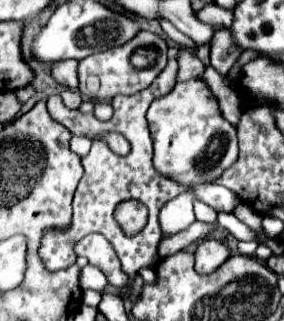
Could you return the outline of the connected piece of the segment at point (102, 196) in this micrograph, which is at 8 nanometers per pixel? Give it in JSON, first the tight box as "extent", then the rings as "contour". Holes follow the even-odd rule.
{"extent":[39,58,186,296],"contour":[[[176,58],[168,60],[166,68],[158,74],[158,78],[150,84],[150,88],[138,92],[138,96],[116,96],[114,98],[114,116],[108,122],[100,122],[94,120],[96,124],[92,124],[92,128],[88,128],[88,132],[84,132],[84,136],[88,136],[92,140],[92,148],[90,152],[82,158],[82,166],[84,166],[84,176],[76,188],[74,194],[74,214],[72,220],[66,228],[62,230],[46,230],[39,248],[39,256],[42,264],[48,270],[62,270],[75,264],[77,255],[74,247],[78,244],[78,240],[82,240],[84,236],[98,232],[102,234],[116,250],[120,262],[122,262],[122,270],[128,274],[130,284],[126,284],[122,288],[124,296],[132,294],[134,288],[134,278],[138,274],[140,268],[144,266],[152,266],[158,260],[158,240],[162,238],[162,228],[158,222],[158,212],[160,208],[170,202],[172,198],[176,198],[178,194],[186,192],[186,186],[162,176],[154,164],[152,164],[152,156],[154,156],[154,148],[152,148],[152,138],[150,138],[150,128],[148,128],[148,120],[146,120],[146,110],[150,106],[150,102],[154,98],[164,96],[166,92],[170,92],[176,84],[176,72],[178,72],[178,64]],[[106,132],[118,132],[122,134],[128,142],[130,142],[130,152],[126,156],[118,156],[110,150],[110,146],[102,140],[102,136]],[[126,200],[138,200],[144,206],[148,206],[148,222],[146,226],[134,236],[128,238],[122,232],[122,226],[116,222],[114,212],[116,206],[120,202]]]}

